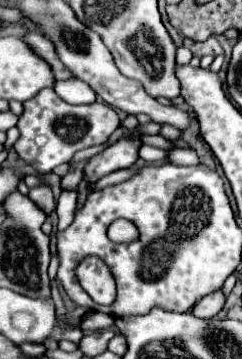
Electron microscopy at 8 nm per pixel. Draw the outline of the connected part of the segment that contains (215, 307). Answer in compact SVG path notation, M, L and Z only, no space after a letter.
M217 290L217 292L201 298L201 300L195 304L195 308L191 310L191 314L197 316L197 318L205 318L205 320L207 320L207 318L217 316L219 310L223 308L223 304L225 304L225 296L221 294L221 290Z

